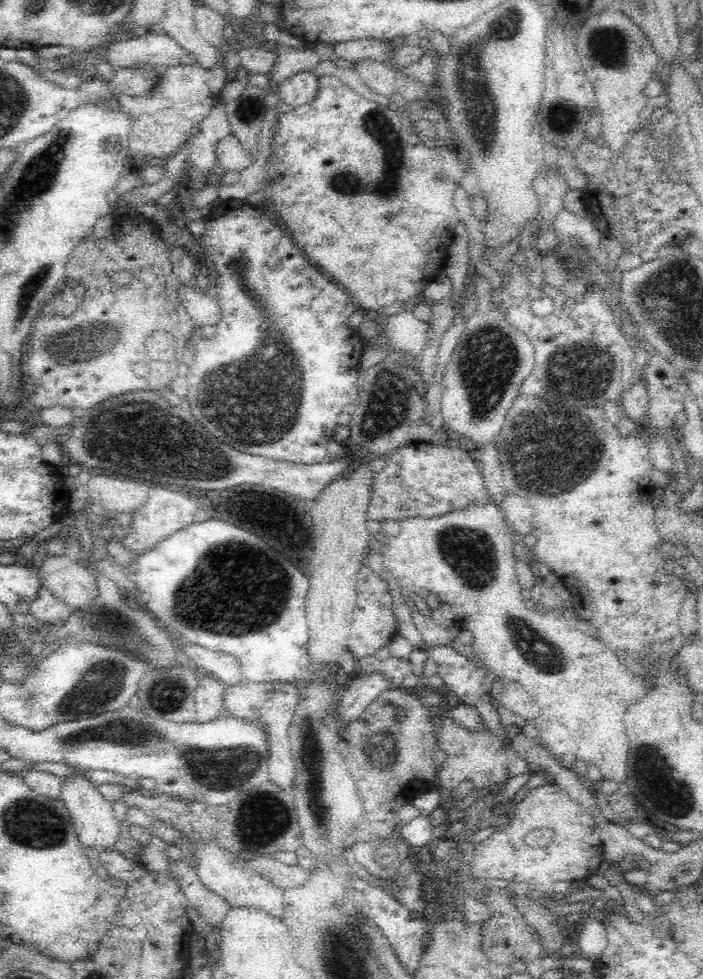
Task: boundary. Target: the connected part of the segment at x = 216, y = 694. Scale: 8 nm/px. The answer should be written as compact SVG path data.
M199 674L195 692L196 721L205 723L225 714L222 698L225 687L216 676Z

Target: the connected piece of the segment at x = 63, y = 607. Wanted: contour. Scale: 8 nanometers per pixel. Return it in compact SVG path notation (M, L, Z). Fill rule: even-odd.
M44 586L39 588L29 605L29 614L36 618L39 626L63 623L72 614L71 609Z

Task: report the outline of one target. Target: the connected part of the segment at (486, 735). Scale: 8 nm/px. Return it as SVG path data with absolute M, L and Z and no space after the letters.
M444 710L441 714L441 728L438 733L439 747L447 754L442 768L437 772L437 786L446 790L455 790L463 780L471 780L473 789L483 793L491 784L504 784L508 780L508 757L502 747L502 739L495 737L488 730L474 732L452 719L452 715Z

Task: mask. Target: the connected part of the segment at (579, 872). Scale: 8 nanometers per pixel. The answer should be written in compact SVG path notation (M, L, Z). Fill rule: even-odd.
M555 782L542 785L530 791L526 798L534 798L536 808L530 810L530 804L525 800L525 808L515 810L514 818L502 826L495 826L496 832L484 842L475 846L474 852L468 857L472 866L473 877L490 884L507 882L526 883L536 892L545 892L555 896L553 885L559 881L578 881L594 875L602 861L601 834L595 826L590 814L576 802L570 799L568 793L560 790ZM534 828L554 830L554 837L547 848L531 848L525 842L526 835Z

